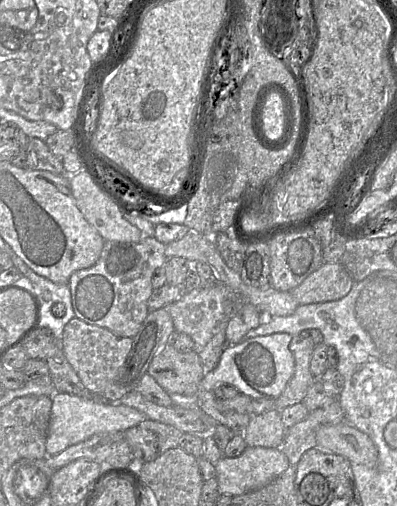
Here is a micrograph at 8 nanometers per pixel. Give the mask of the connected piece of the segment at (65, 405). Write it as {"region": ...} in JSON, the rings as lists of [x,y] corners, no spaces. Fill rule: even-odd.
{"region":[[[56,393],[52,397],[51,417],[46,438],[47,456],[54,456],[98,433],[126,431],[147,420],[141,411],[119,403],[101,403],[80,396]]]}

